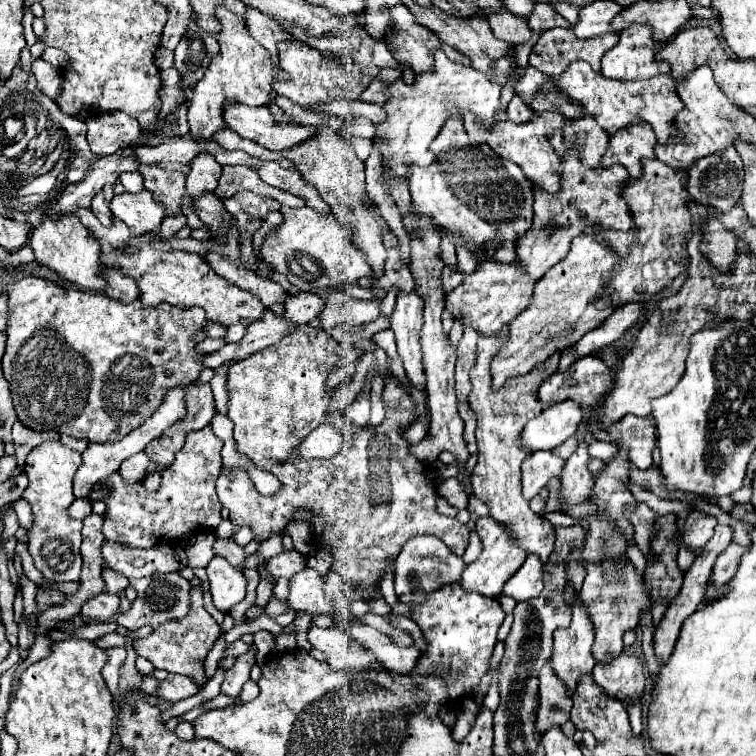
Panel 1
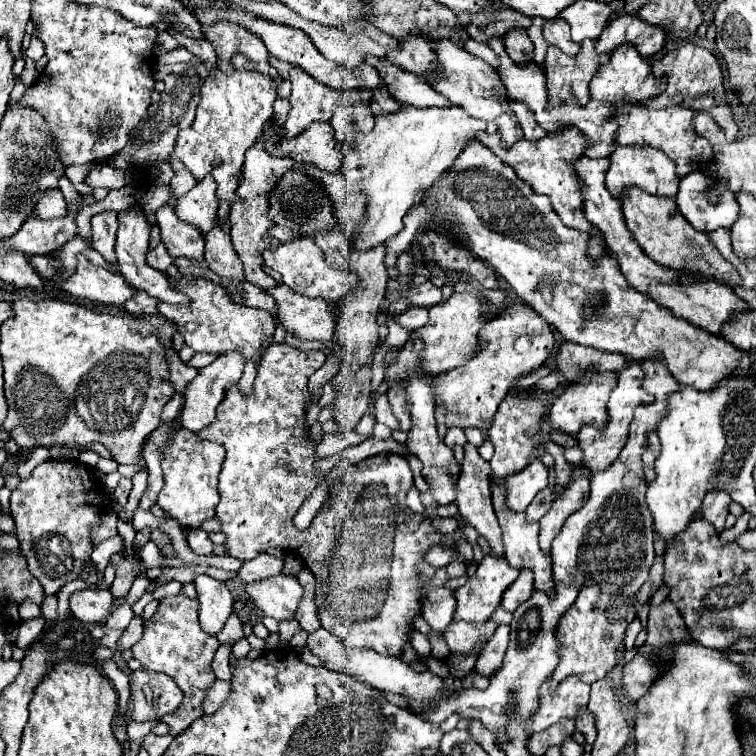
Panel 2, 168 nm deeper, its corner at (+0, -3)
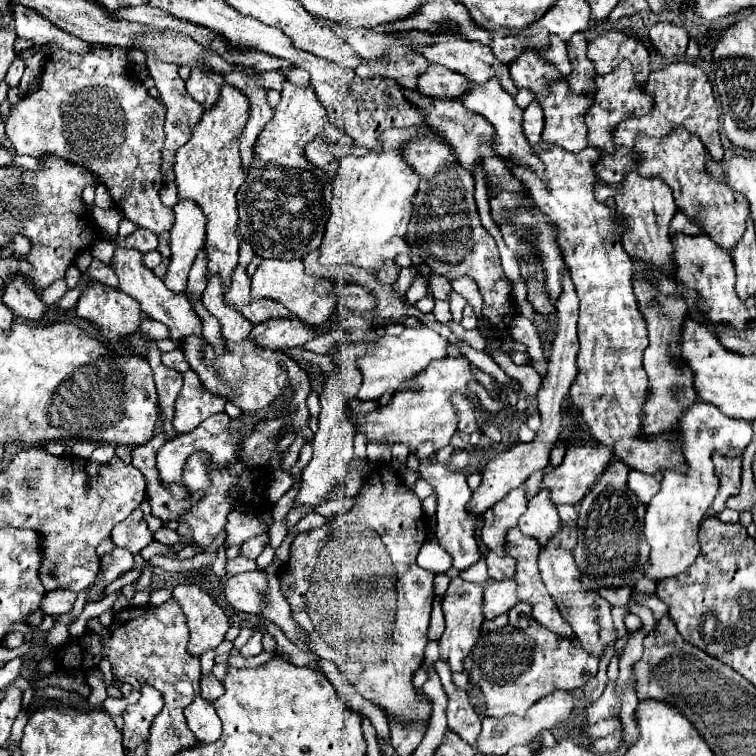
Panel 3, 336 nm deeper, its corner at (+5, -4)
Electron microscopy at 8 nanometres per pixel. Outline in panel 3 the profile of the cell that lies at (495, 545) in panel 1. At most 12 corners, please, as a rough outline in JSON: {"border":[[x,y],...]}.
{"border":[[451,579],[440,657],[462,671],[484,623],[484,587]]}

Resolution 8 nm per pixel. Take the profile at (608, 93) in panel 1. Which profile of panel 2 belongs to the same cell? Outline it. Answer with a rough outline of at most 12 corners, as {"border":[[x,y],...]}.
{"border":[[615,104],[617,144],[653,146],[679,178],[713,160],[683,106]]}

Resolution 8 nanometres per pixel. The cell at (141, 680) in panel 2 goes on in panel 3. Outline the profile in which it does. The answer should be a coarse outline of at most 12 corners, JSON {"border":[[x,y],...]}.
{"border":[[140,681],[140,699],[124,711],[124,747],[148,739],[162,695]]}

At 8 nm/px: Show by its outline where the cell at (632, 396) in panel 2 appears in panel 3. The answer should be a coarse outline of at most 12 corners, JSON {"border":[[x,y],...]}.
{"border":[[574,443],[544,475],[554,505],[574,505],[608,467],[614,449]]}

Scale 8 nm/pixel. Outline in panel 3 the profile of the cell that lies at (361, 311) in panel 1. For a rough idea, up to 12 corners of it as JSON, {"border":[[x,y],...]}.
{"border":[[300,317],[270,319],[250,337],[260,347],[298,347],[318,335]]}

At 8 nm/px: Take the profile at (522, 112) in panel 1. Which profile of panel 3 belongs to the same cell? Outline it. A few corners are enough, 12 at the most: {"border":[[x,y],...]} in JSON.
{"border":[[532,101],[522,111],[524,135],[540,141],[544,115]]}

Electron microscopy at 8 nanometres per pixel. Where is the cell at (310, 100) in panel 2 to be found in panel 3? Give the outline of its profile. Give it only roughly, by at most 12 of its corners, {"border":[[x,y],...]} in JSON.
{"border":[[282,85],[238,231],[264,259],[302,259],[326,231],[332,183],[304,157],[338,129],[312,87]]}

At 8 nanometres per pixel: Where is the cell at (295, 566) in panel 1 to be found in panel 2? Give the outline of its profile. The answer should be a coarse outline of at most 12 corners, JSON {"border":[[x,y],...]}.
{"border":[[255,556],[239,568],[239,580],[281,574],[283,558]]}

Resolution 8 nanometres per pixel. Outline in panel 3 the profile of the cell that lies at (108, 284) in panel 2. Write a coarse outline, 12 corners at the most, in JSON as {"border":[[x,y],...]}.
{"border":[[88,281],[76,313],[110,343],[140,327],[138,301]]}

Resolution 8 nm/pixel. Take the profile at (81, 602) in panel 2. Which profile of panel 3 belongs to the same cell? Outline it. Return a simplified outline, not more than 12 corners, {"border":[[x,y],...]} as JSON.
{"border":[[64,589],[44,595],[40,609],[46,615],[72,611],[76,593]]}

